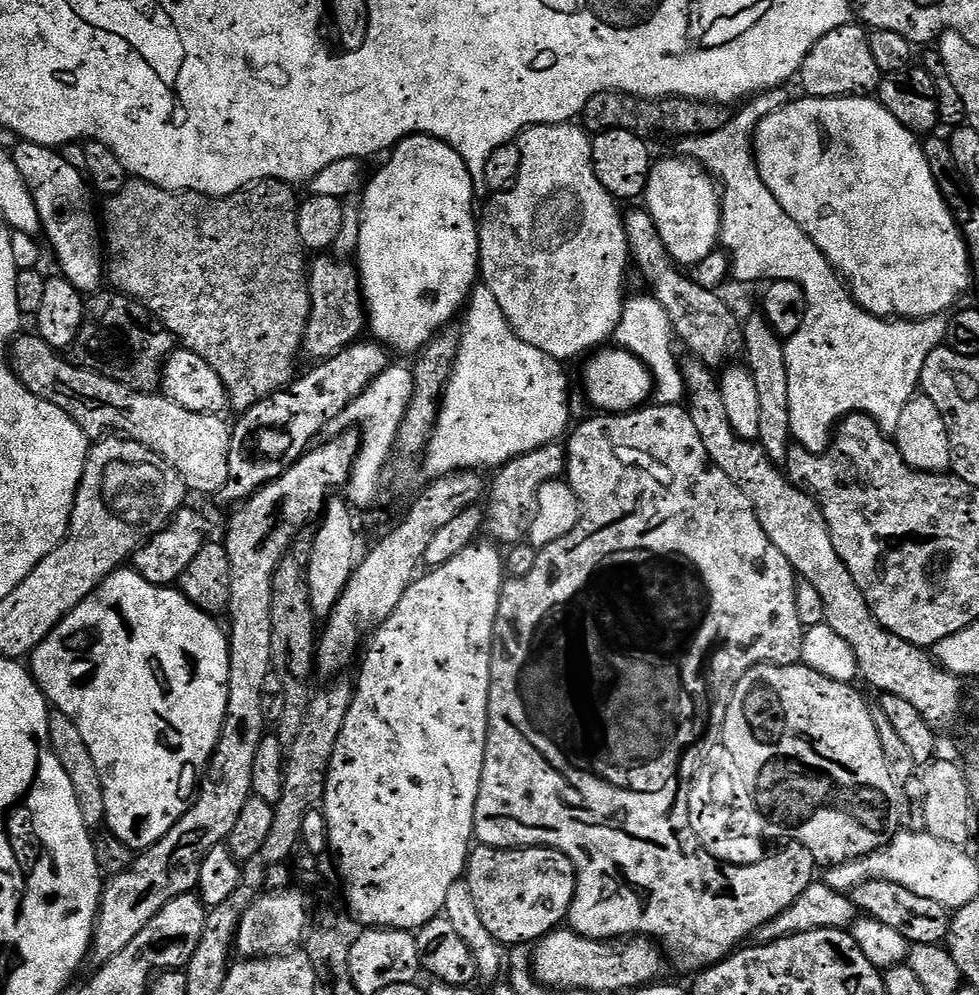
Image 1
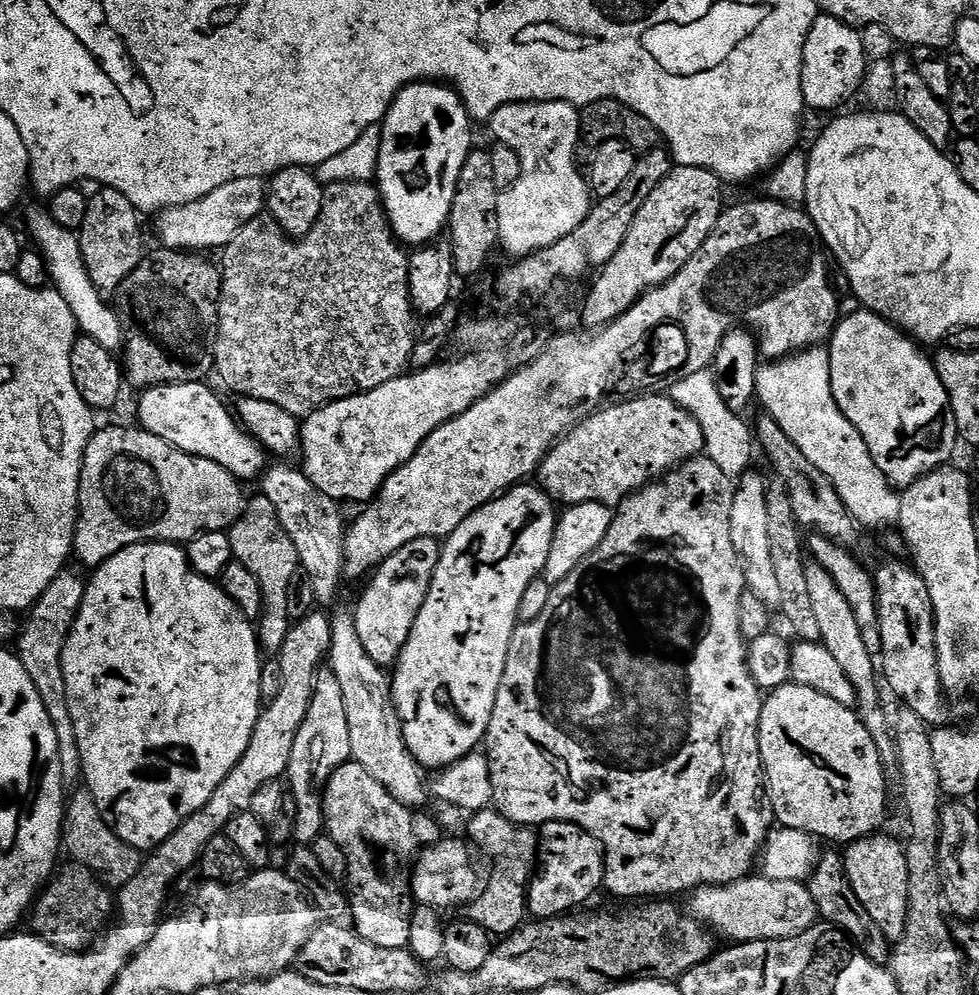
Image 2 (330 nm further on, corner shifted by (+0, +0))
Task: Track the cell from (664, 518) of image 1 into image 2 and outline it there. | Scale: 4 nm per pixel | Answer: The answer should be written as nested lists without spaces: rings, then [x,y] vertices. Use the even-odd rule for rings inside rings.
[[[706,454],[696,456],[693,460],[686,460],[678,468],[672,469],[663,478],[645,484],[638,492],[627,496],[615,509],[612,526],[606,538],[602,540],[593,552],[591,552],[580,565],[562,582],[554,585],[550,594],[550,602],[546,602],[546,610],[534,618],[534,622],[525,624],[517,623],[514,634],[510,638],[510,650],[506,658],[506,670],[502,674],[502,682],[498,686],[498,698],[494,702],[494,714],[490,714],[490,726],[486,730],[482,741],[483,751],[488,757],[490,766],[490,782],[492,783],[492,804],[496,811],[502,813],[510,822],[521,826],[543,826],[561,820],[577,824],[582,830],[586,830],[593,836],[600,847],[604,849],[604,883],[603,887],[608,888],[612,896],[621,896],[624,900],[636,900],[639,896],[644,898],[676,898],[679,892],[691,894],[698,888],[721,888],[724,884],[734,884],[753,875],[758,864],[758,857],[764,847],[769,832],[773,831],[776,824],[776,815],[772,809],[772,803],[766,795],[765,785],[762,783],[764,763],[760,761],[760,719],[762,718],[762,706],[765,697],[762,690],[754,682],[754,678],[748,669],[748,644],[744,639],[744,632],[740,628],[740,603],[746,591],[744,578],[744,562],[740,559],[738,550],[734,550],[734,538],[730,538],[730,510],[734,502],[736,484],[733,477],[722,474],[719,466]]]

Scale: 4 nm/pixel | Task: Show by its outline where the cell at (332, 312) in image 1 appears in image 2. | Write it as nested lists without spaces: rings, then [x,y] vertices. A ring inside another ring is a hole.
[[[338,182],[337,184],[329,184],[324,189],[324,201],[322,202],[322,214],[318,214],[318,222],[314,226],[314,230],[310,230],[310,234],[306,234],[303,238],[293,238],[287,236],[278,226],[278,222],[267,214],[255,216],[246,226],[242,226],[242,230],[238,230],[238,234],[234,234],[234,238],[222,249],[224,256],[224,264],[222,263],[222,271],[220,274],[220,325],[216,331],[216,366],[215,375],[220,375],[220,380],[232,392],[237,392],[237,397],[243,398],[262,398],[262,402],[274,402],[274,406],[282,406],[282,410],[286,410],[290,414],[294,414],[298,418],[305,418],[312,412],[324,408],[327,404],[338,402],[340,399],[348,399],[354,395],[361,395],[364,392],[370,392],[375,387],[382,386],[383,383],[390,382],[394,378],[405,375],[409,371],[412,355],[418,339],[418,324],[416,328],[417,313],[412,307],[412,298],[410,296],[410,286],[408,285],[408,257],[409,249],[405,247],[401,241],[396,239],[396,233],[392,231],[392,223],[388,221],[388,212],[384,209],[384,201],[380,199],[380,190],[375,183],[372,182]]]

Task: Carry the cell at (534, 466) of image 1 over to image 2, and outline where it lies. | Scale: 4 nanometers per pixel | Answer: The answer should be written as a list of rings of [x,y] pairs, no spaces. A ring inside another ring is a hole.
[[[648,394],[643,398],[628,398],[601,407],[600,411],[556,441],[539,466],[538,484],[553,501],[564,506],[582,502],[619,506],[627,496],[640,491],[645,484],[661,479],[684,461],[693,460],[703,452],[702,426],[694,422],[692,415],[682,405],[675,404],[671,395]]]

